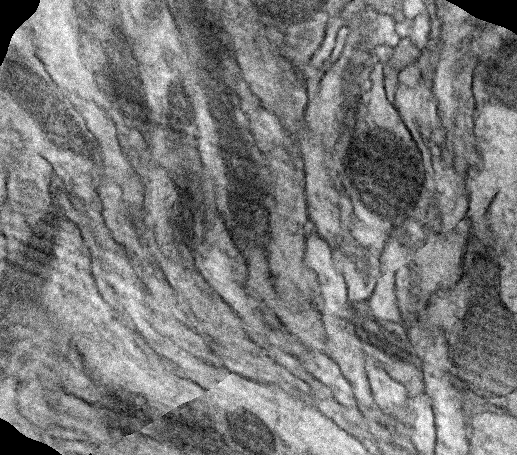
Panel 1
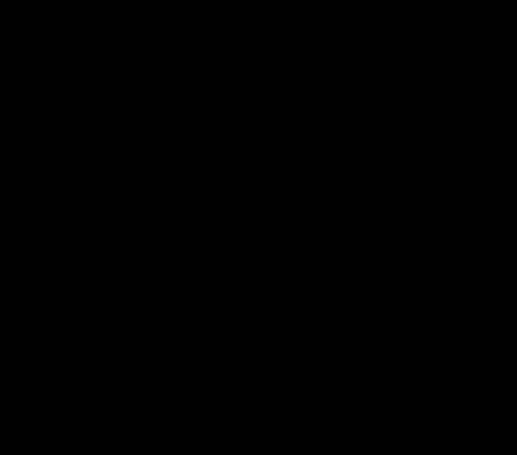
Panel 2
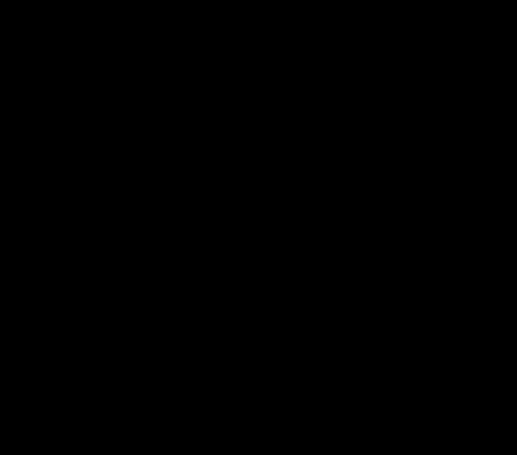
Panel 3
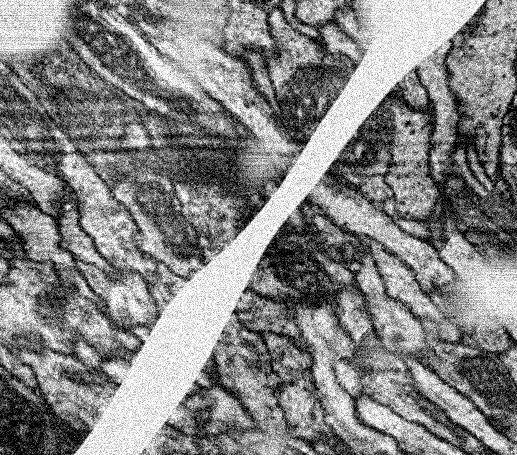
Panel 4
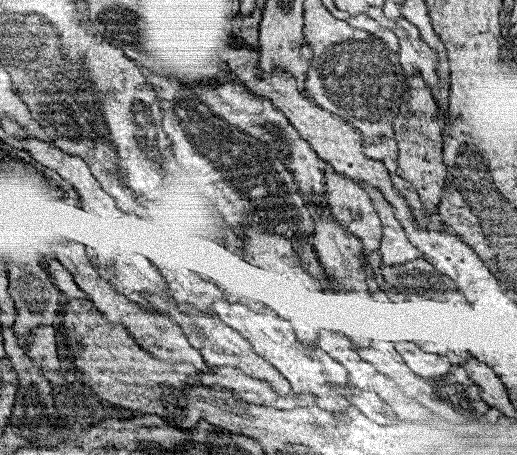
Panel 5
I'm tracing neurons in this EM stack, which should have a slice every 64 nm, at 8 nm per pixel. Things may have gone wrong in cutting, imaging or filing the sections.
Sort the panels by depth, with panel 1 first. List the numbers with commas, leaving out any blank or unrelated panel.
1, 5, 4

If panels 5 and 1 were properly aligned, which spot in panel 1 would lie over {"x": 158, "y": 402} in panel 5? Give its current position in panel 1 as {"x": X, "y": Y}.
{"x": 85, "y": 337}

